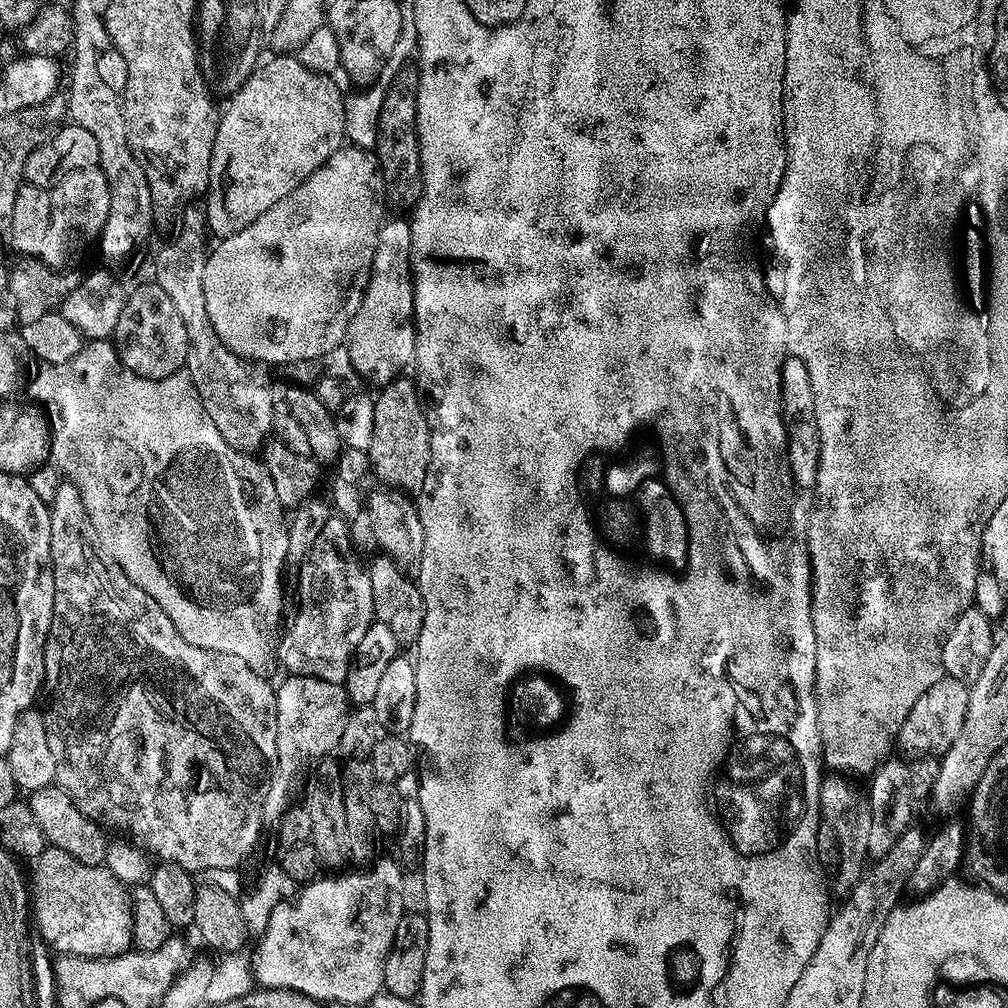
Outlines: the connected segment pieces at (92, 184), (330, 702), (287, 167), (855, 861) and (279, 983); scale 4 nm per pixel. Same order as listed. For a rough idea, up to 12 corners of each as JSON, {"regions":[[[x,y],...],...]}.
{"regions":[[[99,166],[51,185],[50,226],[39,259],[64,270],[110,212]],[[343,684],[275,685],[278,766],[264,824],[279,824],[310,769],[340,747]],[[261,63],[216,122],[206,228],[246,230],[346,140],[335,79]],[[844,774],[820,781],[820,814],[838,838],[830,888],[840,898],[870,857],[865,793]],[[399,859],[274,906],[252,980],[371,1005],[406,915]]]}

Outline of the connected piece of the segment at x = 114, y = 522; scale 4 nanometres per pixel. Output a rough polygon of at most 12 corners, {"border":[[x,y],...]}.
{"border":[[183,371],[31,377],[95,543],[271,677],[285,505]]}

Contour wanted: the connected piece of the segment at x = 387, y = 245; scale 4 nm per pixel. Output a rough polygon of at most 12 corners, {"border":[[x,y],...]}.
{"border":[[381,223],[346,347],[361,381],[413,363],[412,230]]}

